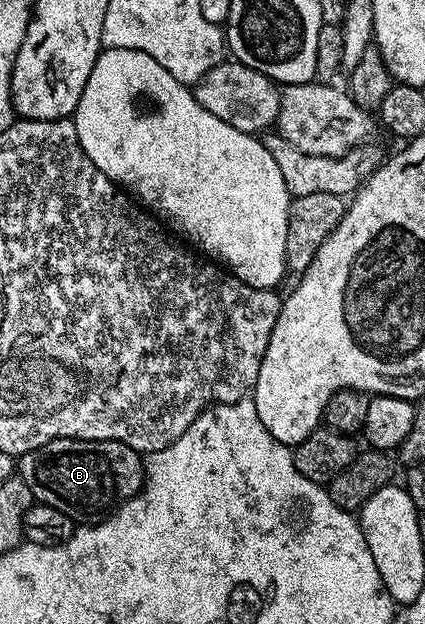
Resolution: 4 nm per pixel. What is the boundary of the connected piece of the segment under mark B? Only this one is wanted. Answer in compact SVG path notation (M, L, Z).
M55 439L18 459L18 477L30 485L30 493L37 503L45 503L58 513L66 513L73 521L84 521L87 515L104 517L121 503L132 499L144 489L144 459L122 441L109 439Z

